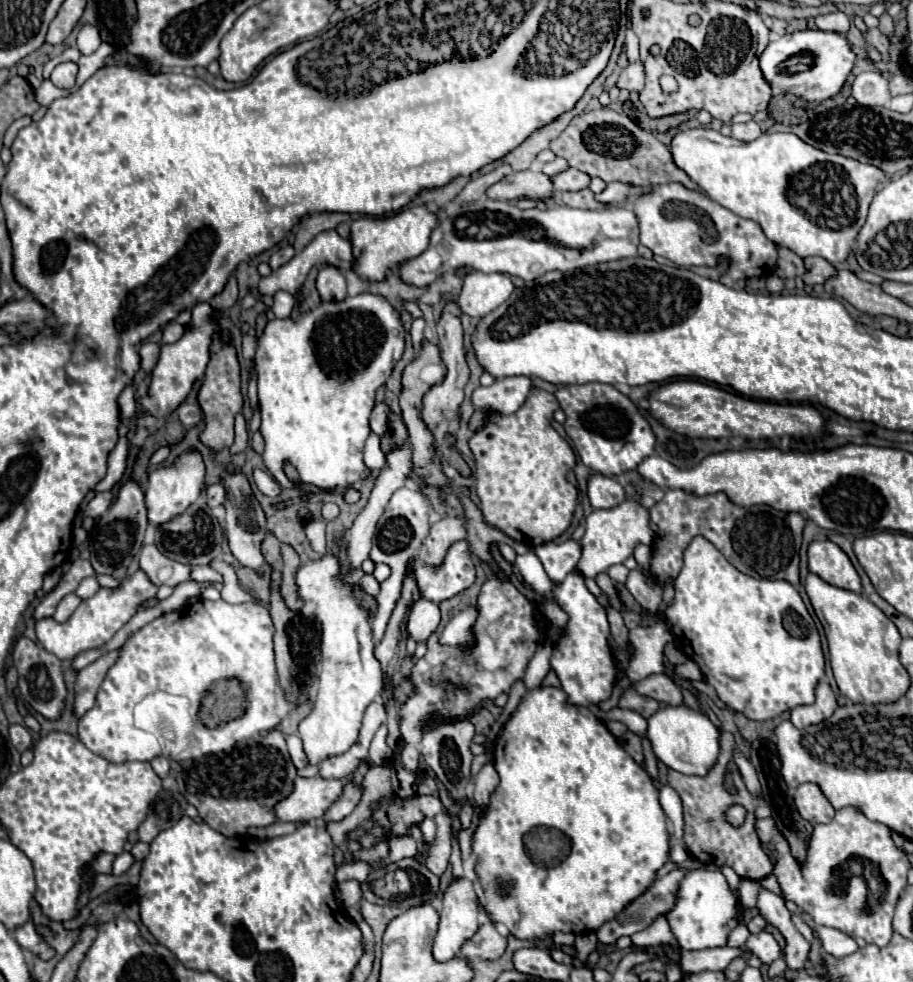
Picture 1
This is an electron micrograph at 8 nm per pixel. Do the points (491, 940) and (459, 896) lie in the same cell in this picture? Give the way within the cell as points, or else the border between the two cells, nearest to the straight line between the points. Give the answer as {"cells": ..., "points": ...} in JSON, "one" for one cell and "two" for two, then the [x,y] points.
{"cells":"two","points":[[459,956],[462,945],[465,944],[467,940],[470,940],[470,937],[473,937],[474,933],[478,932],[479,924],[481,922]]}

